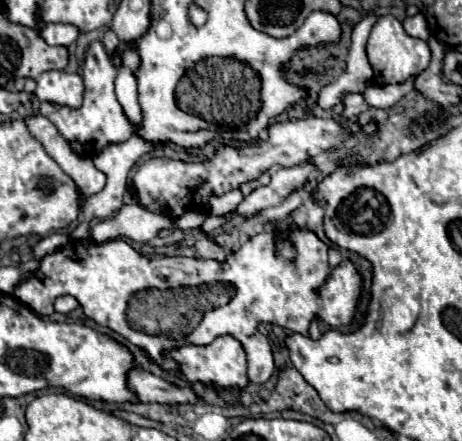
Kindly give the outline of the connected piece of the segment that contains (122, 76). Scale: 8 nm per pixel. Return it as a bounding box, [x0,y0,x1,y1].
[116,51,142,123]

